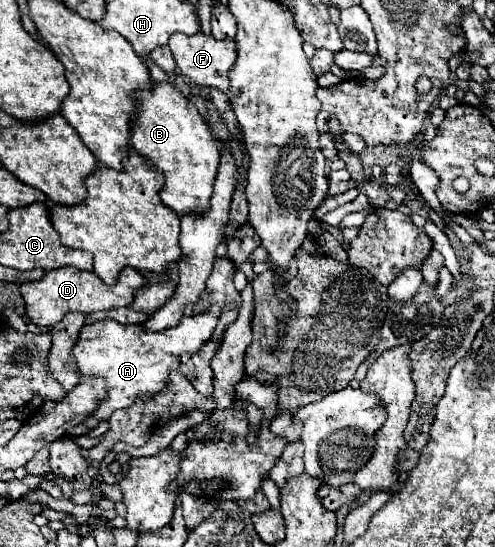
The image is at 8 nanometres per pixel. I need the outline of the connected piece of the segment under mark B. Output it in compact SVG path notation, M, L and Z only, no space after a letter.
M155 83L151 91L139 91L137 113L131 129L131 147L165 177L161 201L179 215L209 213L213 183L219 171L221 153L211 129L195 105L169 83Z

